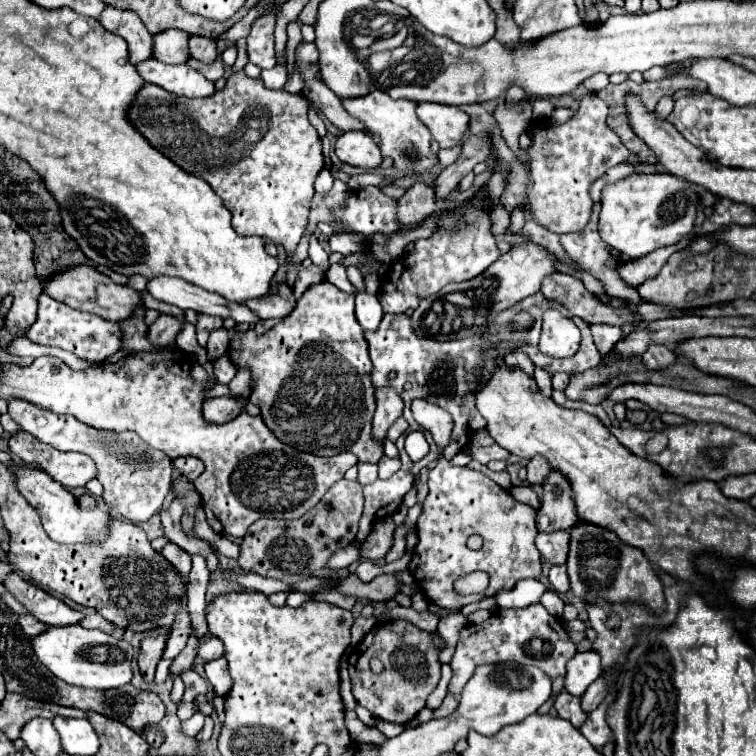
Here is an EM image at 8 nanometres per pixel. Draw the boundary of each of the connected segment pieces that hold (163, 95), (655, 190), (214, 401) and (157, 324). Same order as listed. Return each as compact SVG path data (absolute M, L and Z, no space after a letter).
M238 71L228 77L222 91L204 99L178 97L158 85L144 85L130 109L130 121L162 155L212 187L232 213L232 227L238 235L258 235L286 251L286 285L294 287L302 265L292 263L292 257L308 225L314 179L324 169L322 143L306 113L308 101L302 95L266 89L260 79L250 79Z
M634 173L604 187L598 231L600 237L620 253L642 257L658 247L676 245L684 235L688 235L694 229L698 203L700 195L696 185L678 175Z
M224 395L224 397L212 397L212 399L206 399L204 401L204 409L202 409L202 415L208 423L216 423L216 425L222 425L222 423L228 423L232 421L234 417L240 415L240 411L244 409L246 401L238 401L238 399L232 399L230 395Z
M162 313L162 315L148 327L148 341L150 341L154 347L162 349L162 347L170 345L170 341L176 339L178 331L180 331L180 321L174 319L174 317L170 317L170 315L164 315L164 313Z

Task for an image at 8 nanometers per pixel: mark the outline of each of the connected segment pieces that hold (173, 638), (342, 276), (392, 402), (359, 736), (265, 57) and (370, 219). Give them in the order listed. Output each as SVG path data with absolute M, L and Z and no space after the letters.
M180 609L180 613L176 615L176 625L170 629L170 635L168 635L168 643L164 647L164 655L162 659L172 659L176 657L186 641L188 641L188 635L190 635L190 619L188 619L188 611Z
M330 265L330 269L326 271L326 279L332 281L338 289L342 289L346 293L356 293L356 289L350 285L350 281L346 277L346 269L342 265Z
M392 387L376 389L376 413L374 413L372 435L378 443L382 443L386 439L386 433L388 433L390 425L398 417L402 417L402 409L404 409L404 403Z
M346 711L346 727L348 727L348 731L350 731L352 741L358 741L358 743L370 741L370 743L376 743L376 745L380 745L380 743L386 741L386 737L384 737L376 727L366 727L366 725L358 719L358 715L356 715L354 711Z
M274 15L258 17L250 27L250 35L246 37L248 59L250 59L250 63L258 65L260 69L272 69L276 65L274 25L276 25Z
M364 187L352 191L348 207L342 215L342 223L346 223L346 229L362 235L392 235L398 231L396 199L388 199L384 193L380 193L378 187Z

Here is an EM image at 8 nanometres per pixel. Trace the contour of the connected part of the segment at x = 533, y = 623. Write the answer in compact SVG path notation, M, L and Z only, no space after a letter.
M534 603L526 609L498 609L490 615L488 621L484 623L470 623L466 625L462 631L460 631L460 639L458 639L458 645L456 645L456 651L454 651L454 657L450 661L452 665L452 679L450 679L450 685L448 685L448 691L454 693L456 697L460 697L460 691L462 687L466 685L466 681L472 677L472 671L478 667L478 665L484 665L484 663L500 663L500 661L516 661L520 665L534 665L534 667L540 667L546 675L550 675L550 679L554 681L556 677L564 677L566 675L566 663L576 655L576 645L568 639L568 633L564 631L564 625L558 617L550 615L542 603Z

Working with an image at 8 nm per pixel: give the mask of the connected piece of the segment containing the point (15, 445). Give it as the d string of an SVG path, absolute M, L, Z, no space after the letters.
M18 431L10 437L10 451L26 465L34 465L46 471L54 481L64 487L84 487L96 477L96 463L88 455L62 453L46 443L40 443L34 435Z

